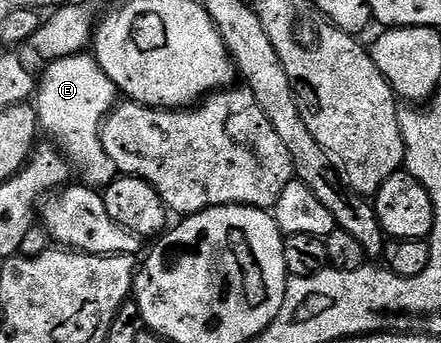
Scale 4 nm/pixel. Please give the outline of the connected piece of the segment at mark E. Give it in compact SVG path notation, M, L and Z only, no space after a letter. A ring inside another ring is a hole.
M91 54L52 60L46 68L47 73L41 76L37 89L42 131L52 136L48 137L78 171L79 168L83 171L82 183L89 188L102 190L117 179L115 167L109 154L105 154L99 133L103 129L103 121L117 103L116 86Z

